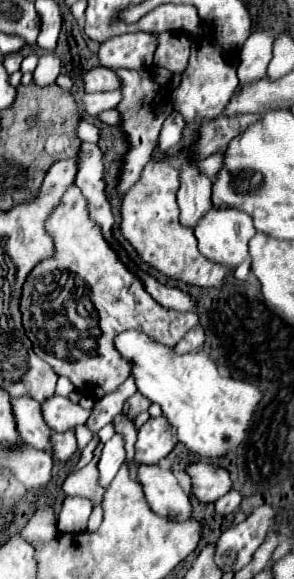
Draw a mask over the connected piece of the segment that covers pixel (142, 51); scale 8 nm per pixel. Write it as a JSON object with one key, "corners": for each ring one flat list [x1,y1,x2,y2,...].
{"corners":[[135,32,135,34,121,34,115,38,107,38,99,44,97,58,99,64,105,68,133,68,133,70,145,70,153,64,153,52,157,48,157,42,147,32]]}

